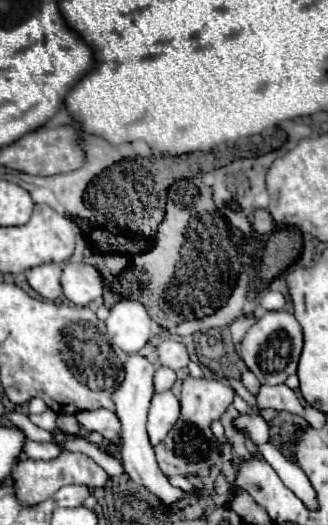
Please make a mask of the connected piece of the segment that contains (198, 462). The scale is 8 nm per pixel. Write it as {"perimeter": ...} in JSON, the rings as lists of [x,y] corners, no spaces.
{"perimeter":[[[191,374],[183,380],[181,390],[181,416],[175,428],[155,446],[157,464],[163,474],[183,474],[183,476],[199,476],[207,478],[211,464],[219,456],[217,438],[211,432],[211,422],[221,418],[221,414],[231,406],[235,398],[235,390],[225,384],[225,380],[215,378],[193,378]]]}

